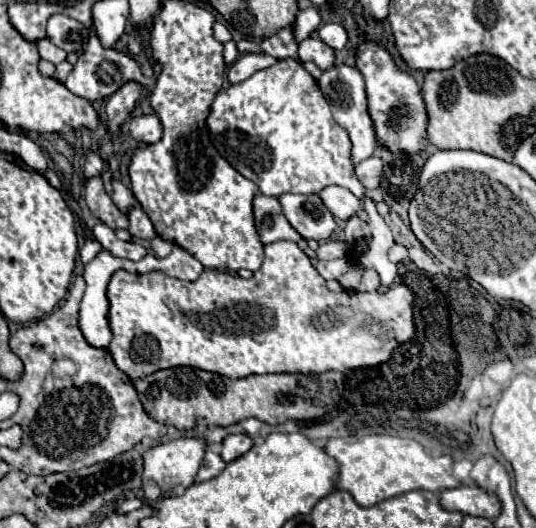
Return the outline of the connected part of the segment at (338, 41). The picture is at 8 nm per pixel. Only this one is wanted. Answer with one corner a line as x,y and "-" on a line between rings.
327,23
319,29
319,37
323,43
327,43
329,47
333,47
335,51
343,49
347,43
347,33
339,23

